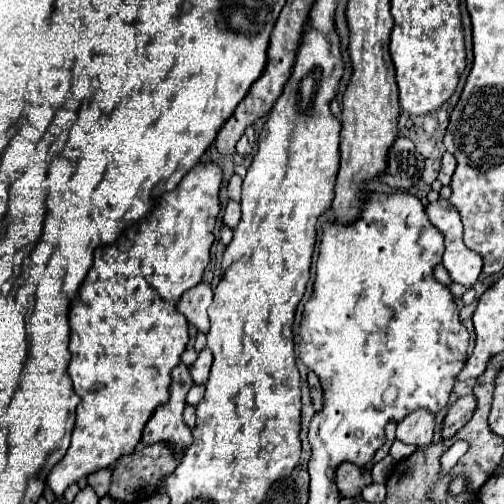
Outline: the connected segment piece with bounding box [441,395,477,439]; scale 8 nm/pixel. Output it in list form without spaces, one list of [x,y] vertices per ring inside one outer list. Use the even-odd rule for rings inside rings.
[[[465,395],[465,397],[459,397],[447,411],[447,417],[443,421],[443,429],[441,429],[441,435],[443,439],[449,439],[453,437],[473,415],[477,407],[477,399],[473,395]]]

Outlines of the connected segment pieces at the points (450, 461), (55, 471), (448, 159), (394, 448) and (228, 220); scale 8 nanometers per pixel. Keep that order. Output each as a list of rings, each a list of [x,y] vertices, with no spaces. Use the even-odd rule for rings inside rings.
[[[455,441],[451,447],[449,447],[449,451],[441,457],[441,471],[443,473],[449,473],[451,469],[453,469],[453,465],[465,455],[465,451],[467,451],[467,443],[465,441]]]
[[[197,163],[179,183],[175,191],[161,195],[151,213],[129,227],[115,243],[97,247],[95,261],[89,269],[77,297],[69,307],[71,327],[71,363],[69,375],[73,379],[75,393],[81,397],[77,405],[77,421],[67,455],[51,469],[47,485],[57,497],[65,489],[103,467],[113,465],[119,457],[129,455],[141,441],[141,433],[153,411],[169,399],[171,369],[181,363],[181,353],[189,343],[187,319],[175,311],[179,297],[201,283],[203,271],[209,263],[209,249],[213,243],[213,227],[221,211],[219,189],[223,171],[215,163]]]
[[[445,153],[443,159],[441,159],[441,163],[443,163],[443,165],[441,165],[441,171],[439,171],[439,177],[437,177],[437,179],[439,179],[443,185],[449,185],[457,161],[455,161],[455,157],[453,157],[451,153]]]
[[[395,440],[390,448],[389,454],[391,457],[393,457],[394,462],[398,463],[400,461],[403,461],[403,459],[407,459],[407,457],[412,455],[415,452],[415,450],[415,446],[407,445],[399,440]]]
[[[229,201],[227,209],[225,209],[225,215],[223,215],[223,223],[233,229],[239,223],[239,219],[241,219],[241,207],[239,207],[239,203]]]

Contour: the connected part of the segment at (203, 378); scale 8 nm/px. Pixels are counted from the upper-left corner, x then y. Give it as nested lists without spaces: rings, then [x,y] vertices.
[[[209,349],[201,351],[199,357],[197,357],[197,361],[189,367],[189,373],[191,373],[191,379],[193,379],[195,385],[203,385],[203,383],[207,383],[211,363],[213,363],[213,353],[211,353]]]

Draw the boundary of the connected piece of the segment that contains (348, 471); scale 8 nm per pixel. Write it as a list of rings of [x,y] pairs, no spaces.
[[[343,463],[337,469],[335,481],[337,481],[337,487],[339,487],[341,495],[343,497],[351,497],[351,499],[359,497],[361,495],[361,489],[373,483],[373,479],[367,473],[367,469],[357,467],[357,465],[351,465],[351,463]]]

